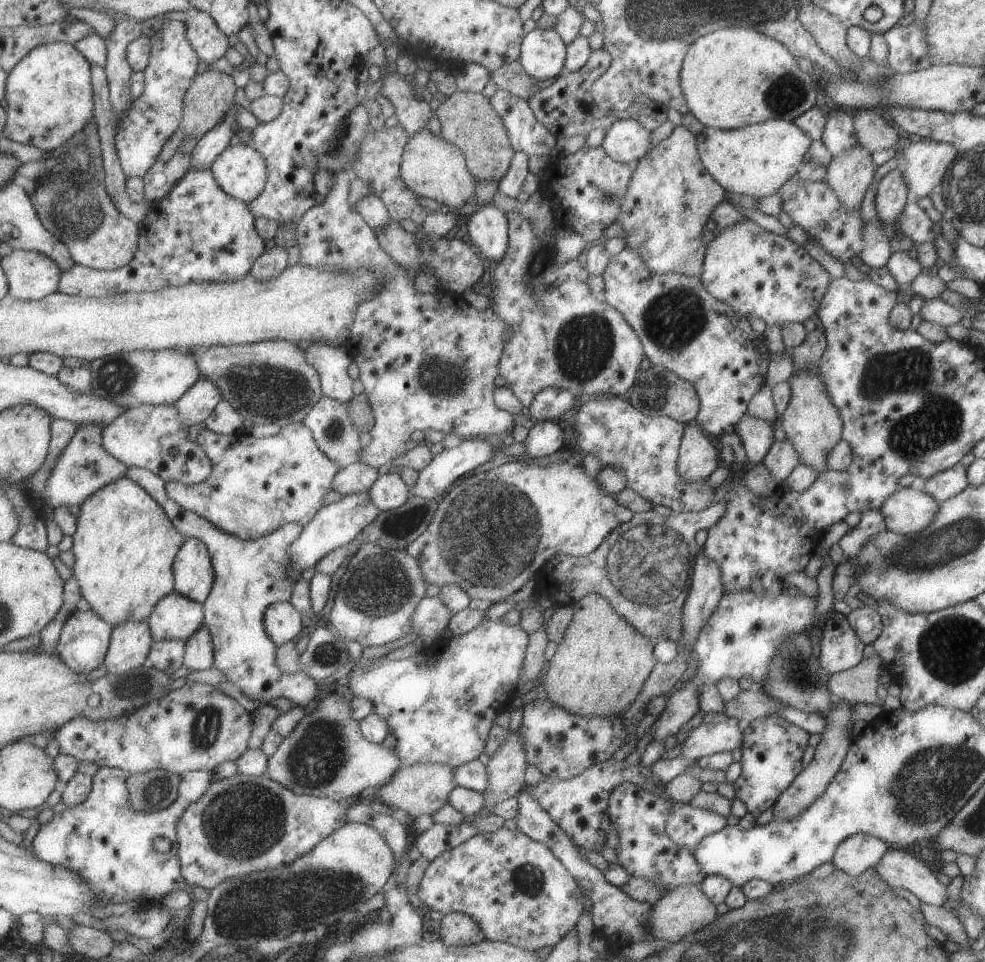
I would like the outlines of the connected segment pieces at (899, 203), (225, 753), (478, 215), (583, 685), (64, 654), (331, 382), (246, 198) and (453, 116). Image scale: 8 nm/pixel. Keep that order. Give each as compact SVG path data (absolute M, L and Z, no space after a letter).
M899 168L887 172L877 186L874 206L880 224L893 226L895 218L901 214L908 199L905 182L899 174Z
M187 682L182 688L167 694L163 700L143 706L143 712L135 712L121 718L109 718L93 722L89 718L73 718L63 724L56 733L60 754L73 756L81 762L95 762L101 767L115 767L131 774L143 774L153 770L167 770L184 776L190 771L215 771L223 762L236 762L249 750L249 738L253 734L253 714L235 698L221 692L217 685Z
M494 203L481 206L468 221L468 238L480 254L497 265L505 260L510 246L510 221Z
M591 593L583 596L572 608L573 618L565 628L565 634L555 650L548 671L543 672L545 682L542 686L547 692L548 699L555 702L555 706L561 706L563 710L575 716L620 717L635 700L657 662L653 654L654 644L651 644L645 636L641 636L633 626L629 626L618 613L614 612L606 598L599 594Z
M90 607L76 610L68 619L59 642L58 652L61 660L77 674L87 675L106 663L113 630L114 627Z
M315 342L305 350L305 356L321 376L324 395L347 404L355 399L353 378L349 376L354 358L347 347Z
M238 135L231 138L229 148L211 170L227 194L249 204L263 194L269 177L265 156L253 146L242 144Z
M457 90L453 96L449 96L440 105L436 112L436 117L442 126L441 135L445 137L445 140L463 150L463 154L466 156L467 166L475 178L479 181L485 180L485 182L497 180L497 182L501 183L511 170L511 164L515 158L516 151L511 144L509 132L507 131L503 118L491 104L490 98L483 95L472 91Z

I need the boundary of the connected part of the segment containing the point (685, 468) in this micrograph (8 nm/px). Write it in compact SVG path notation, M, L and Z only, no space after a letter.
M685 424L678 449L677 474L685 482L705 480L717 468L720 459L715 446L703 436L696 424Z

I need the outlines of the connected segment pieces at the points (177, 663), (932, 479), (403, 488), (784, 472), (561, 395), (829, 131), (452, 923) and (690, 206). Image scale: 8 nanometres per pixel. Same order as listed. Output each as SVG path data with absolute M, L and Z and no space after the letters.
M183 640L155 641L146 665L172 674L184 666L186 642Z
M958 463L942 472L937 472L925 478L923 488L928 496L940 504L968 488L965 468Z
M389 469L383 470L370 492L373 504L380 511L397 510L412 496L411 488L403 482L400 474Z
M787 439L783 442L774 441L763 456L762 464L779 485L789 476L789 472L798 466L797 452L793 450L791 442Z
M545 388L539 392L528 409L529 419L537 421L555 421L561 423L569 411L575 406L575 396L564 389Z
M834 106L825 118L822 136L819 140L823 142L831 157L837 156L843 150L853 148L858 143L853 131L851 115L846 110Z
M451 912L441 921L441 939L447 946L468 946L487 941L481 924L475 918L459 912Z
M674 127L673 132L665 140L657 142L649 152L636 162L633 175L629 178L627 190L623 192L623 202L617 216L626 237L626 247L635 250L639 258L645 262L645 268L653 274L673 272L679 276L700 277L703 266L703 256L707 244L701 241L705 224L711 210L724 201L725 191L711 178L703 168L697 154L695 135L683 128Z

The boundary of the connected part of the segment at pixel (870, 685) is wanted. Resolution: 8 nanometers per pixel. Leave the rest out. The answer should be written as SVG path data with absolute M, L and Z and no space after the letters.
M873 654L871 658L863 659L852 668L830 675L827 680L827 690L833 696L837 696L839 699L846 699L851 704L881 705L879 698L877 698L876 689L877 676L883 672L882 665L883 662L881 662L879 656Z

